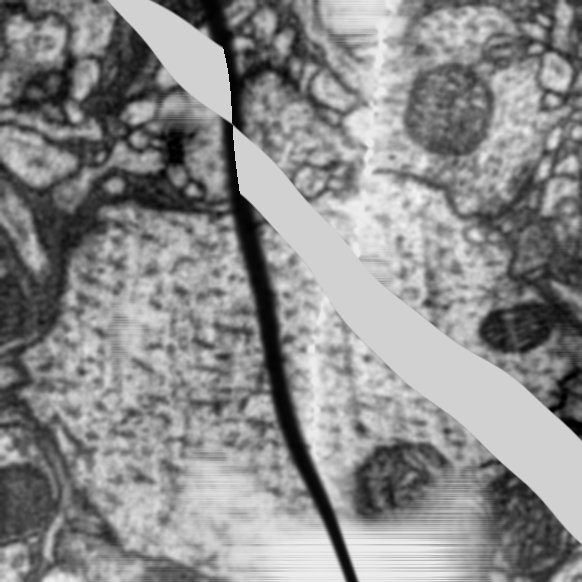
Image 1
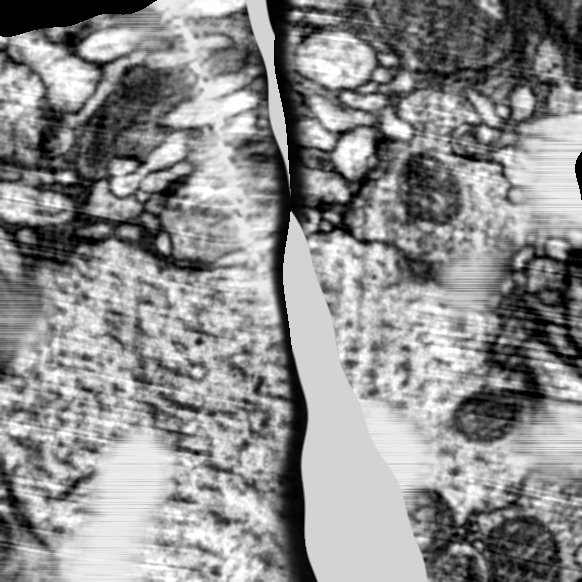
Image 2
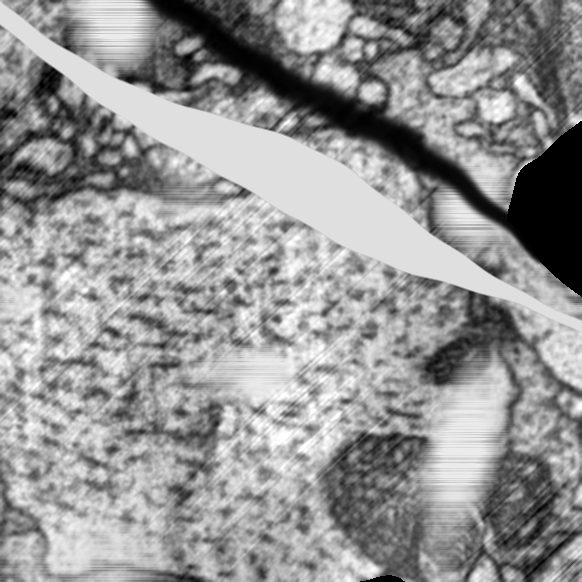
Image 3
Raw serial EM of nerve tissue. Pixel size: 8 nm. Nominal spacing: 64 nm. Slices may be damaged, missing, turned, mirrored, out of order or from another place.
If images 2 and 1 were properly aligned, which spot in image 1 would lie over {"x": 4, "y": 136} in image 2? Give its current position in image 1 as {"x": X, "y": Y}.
{"x": 30, "y": 84}

